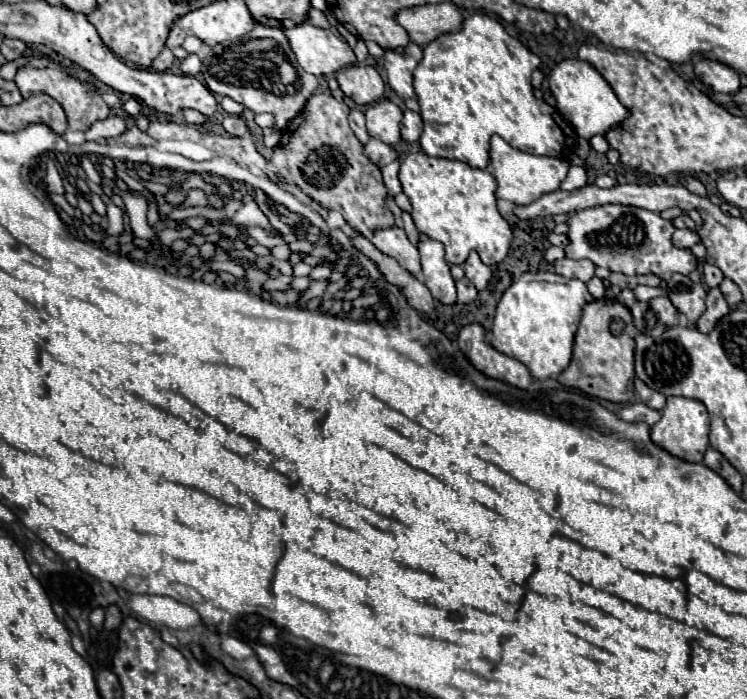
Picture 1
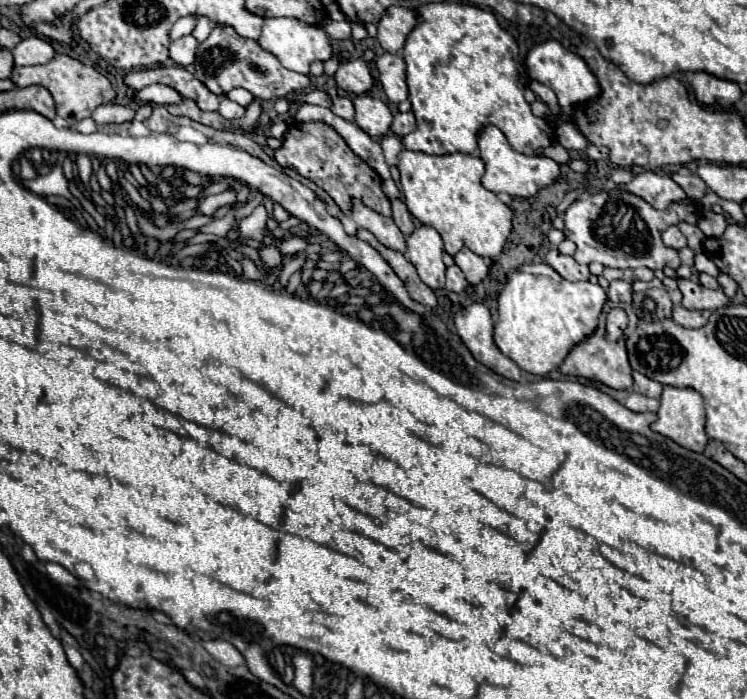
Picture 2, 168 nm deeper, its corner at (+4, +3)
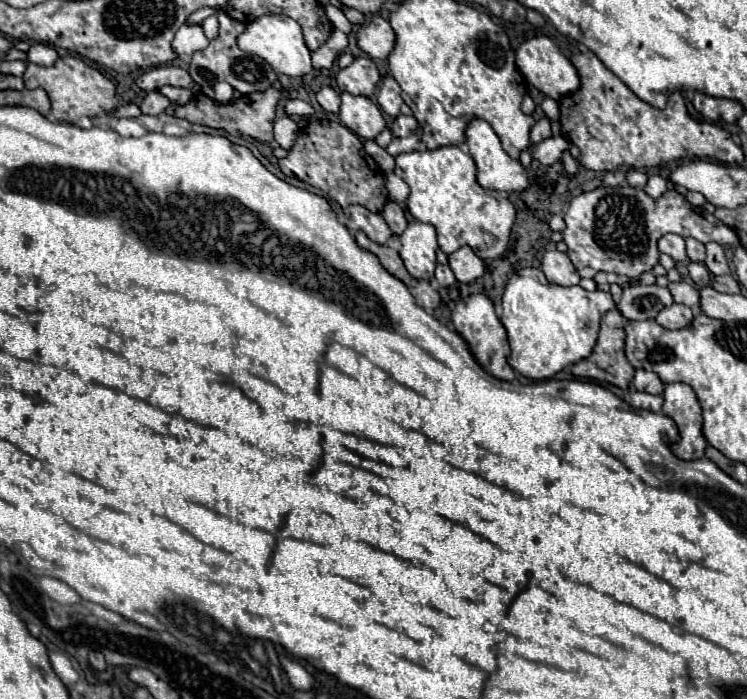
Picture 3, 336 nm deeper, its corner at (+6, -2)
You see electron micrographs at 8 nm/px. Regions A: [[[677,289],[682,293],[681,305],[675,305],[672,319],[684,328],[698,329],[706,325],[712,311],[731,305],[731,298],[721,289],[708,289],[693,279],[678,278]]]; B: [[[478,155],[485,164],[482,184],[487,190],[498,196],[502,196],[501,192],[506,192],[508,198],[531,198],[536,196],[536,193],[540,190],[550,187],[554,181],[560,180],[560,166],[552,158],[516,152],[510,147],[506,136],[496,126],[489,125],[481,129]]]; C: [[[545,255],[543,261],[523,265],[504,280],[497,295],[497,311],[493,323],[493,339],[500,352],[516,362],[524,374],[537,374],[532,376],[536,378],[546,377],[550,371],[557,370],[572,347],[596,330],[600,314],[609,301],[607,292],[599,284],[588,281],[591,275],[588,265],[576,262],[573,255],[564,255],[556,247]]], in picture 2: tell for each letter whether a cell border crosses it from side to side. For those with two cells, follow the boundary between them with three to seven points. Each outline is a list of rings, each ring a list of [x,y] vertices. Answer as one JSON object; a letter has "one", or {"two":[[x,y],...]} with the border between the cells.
{"A":{"two":[[680,305],[690,309],[707,309],[711,311]]},"B":"one","C":{"two":[[540,261],[553,267],[566,279],[572,281],[587,280]]}}

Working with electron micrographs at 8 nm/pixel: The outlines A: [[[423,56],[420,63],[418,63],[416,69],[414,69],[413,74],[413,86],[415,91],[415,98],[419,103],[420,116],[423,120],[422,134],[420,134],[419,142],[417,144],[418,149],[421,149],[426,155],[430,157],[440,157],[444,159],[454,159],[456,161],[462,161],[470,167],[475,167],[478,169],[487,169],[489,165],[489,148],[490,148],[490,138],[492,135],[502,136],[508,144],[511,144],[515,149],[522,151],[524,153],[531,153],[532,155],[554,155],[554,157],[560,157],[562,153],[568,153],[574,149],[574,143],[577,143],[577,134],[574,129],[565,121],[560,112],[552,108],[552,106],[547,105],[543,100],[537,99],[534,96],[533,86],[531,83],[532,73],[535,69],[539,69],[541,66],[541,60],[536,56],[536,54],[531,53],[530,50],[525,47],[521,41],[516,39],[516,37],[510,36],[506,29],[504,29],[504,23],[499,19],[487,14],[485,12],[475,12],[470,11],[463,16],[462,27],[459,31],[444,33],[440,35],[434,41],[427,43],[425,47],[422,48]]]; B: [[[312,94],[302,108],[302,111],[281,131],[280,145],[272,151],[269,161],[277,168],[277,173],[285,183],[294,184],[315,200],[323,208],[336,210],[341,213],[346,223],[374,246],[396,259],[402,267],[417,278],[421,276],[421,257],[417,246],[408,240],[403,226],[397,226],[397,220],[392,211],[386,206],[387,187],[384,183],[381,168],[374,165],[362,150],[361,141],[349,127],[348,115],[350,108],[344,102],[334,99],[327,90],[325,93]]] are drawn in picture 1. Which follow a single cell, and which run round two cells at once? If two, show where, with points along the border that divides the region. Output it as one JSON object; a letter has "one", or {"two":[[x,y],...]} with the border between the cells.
{"A":"one","B":{"two":[[396,226],[378,228],[369,239]]}}

